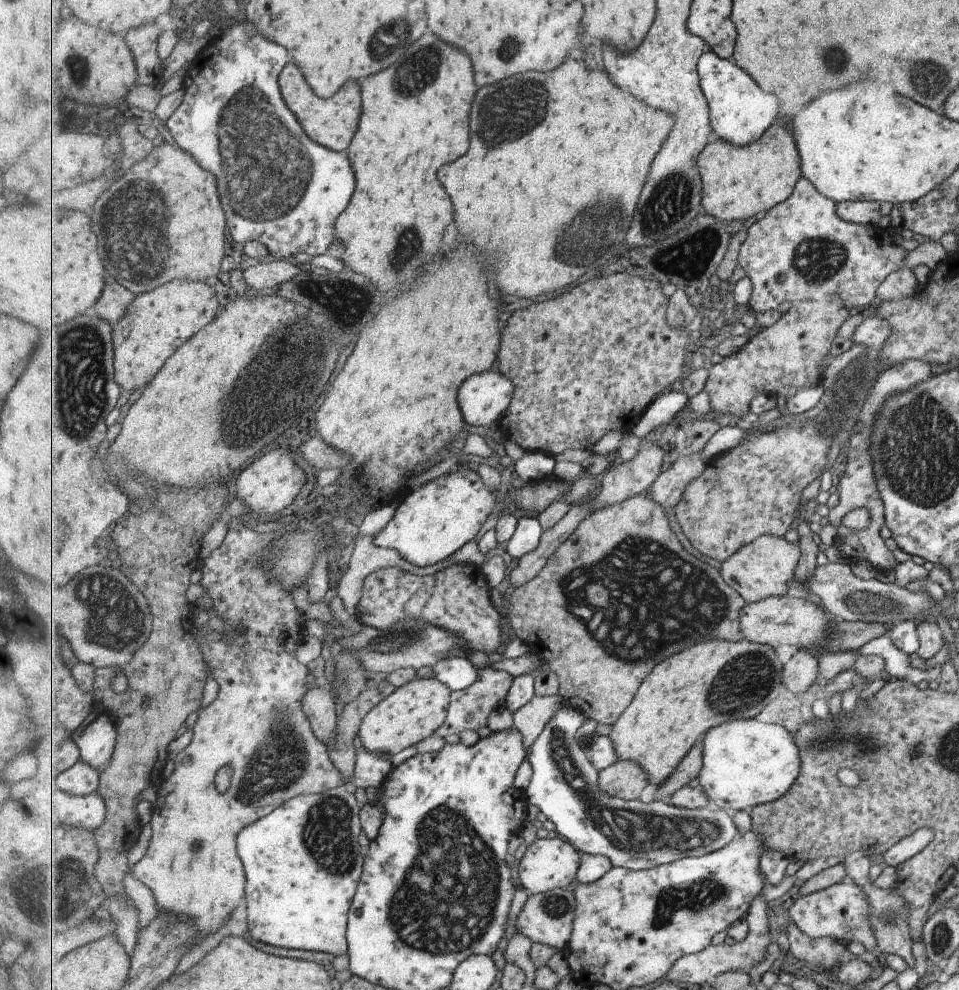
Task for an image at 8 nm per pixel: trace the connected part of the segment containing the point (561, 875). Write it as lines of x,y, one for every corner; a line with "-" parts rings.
552,835
536,840
528,848
520,864
520,878
524,887
536,894
566,889
579,878
582,863
583,853
574,844

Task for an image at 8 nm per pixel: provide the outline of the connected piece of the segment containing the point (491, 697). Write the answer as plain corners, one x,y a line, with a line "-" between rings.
482,651
472,654
471,660
478,663
477,667
482,676
474,686
453,692
452,704
450,704
450,710
448,710
448,718
446,718
444,726
434,734
435,737
446,738
450,734
460,734
464,730
480,730
480,728
484,728
488,724
490,714
494,710
499,706
506,705
507,696
512,688
515,677
506,671
490,668
490,662
488,662
490,659
494,660
495,658
486,656

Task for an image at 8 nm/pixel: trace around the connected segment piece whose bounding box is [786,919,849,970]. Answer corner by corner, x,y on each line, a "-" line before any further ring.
794,920
786,928
790,950
806,965
817,970
833,970
849,957
844,942
830,937
810,938

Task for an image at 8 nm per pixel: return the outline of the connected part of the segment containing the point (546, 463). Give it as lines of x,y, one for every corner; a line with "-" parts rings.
526,451
525,455
516,461
515,468
519,476
530,484
554,476
558,463
554,454
546,451

